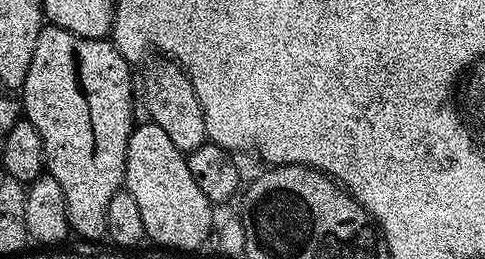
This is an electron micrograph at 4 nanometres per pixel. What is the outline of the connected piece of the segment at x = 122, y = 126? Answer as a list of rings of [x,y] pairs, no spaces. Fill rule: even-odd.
[[[51,26],[41,28],[38,34],[38,42],[34,46],[34,58],[30,58],[30,74],[26,74],[26,82],[22,89],[22,95],[24,95],[23,115],[38,130],[38,134],[42,138],[47,175],[52,176],[54,182],[58,182],[58,186],[62,186],[62,198],[66,198],[66,218],[68,219],[69,229],[82,240],[100,242],[107,237],[106,209],[110,207],[110,198],[114,198],[114,194],[121,191],[126,184],[124,179],[126,150],[128,149],[128,139],[134,127],[134,119],[132,120],[131,71],[133,72],[133,69],[130,67],[128,61],[122,58],[122,54],[116,49],[115,44],[109,42],[107,39],[91,40],[90,38],[82,38],[81,36],[70,34],[61,28],[53,28]]]

